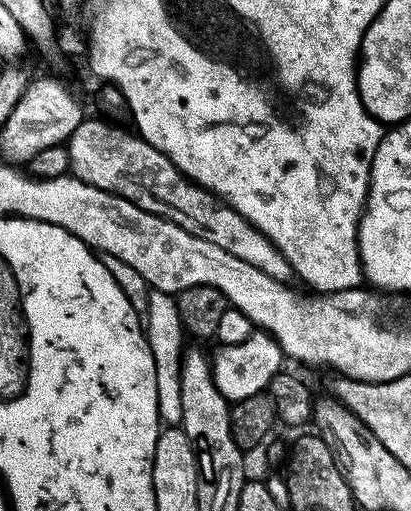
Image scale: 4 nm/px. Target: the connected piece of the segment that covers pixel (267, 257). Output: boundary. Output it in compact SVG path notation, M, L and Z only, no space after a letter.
M83 118L65 144L74 178L120 199L132 201L141 211L172 221L180 225L180 229L196 237L204 237L204 241L212 241L212 245L220 245L220 249L228 249L232 257L240 257L240 261L256 265L256 269L268 273L268 277L278 283L291 282L290 262L267 235L255 229L225 199L219 199L214 192L190 182L166 154L141 135L130 131L113 127L102 119Z

